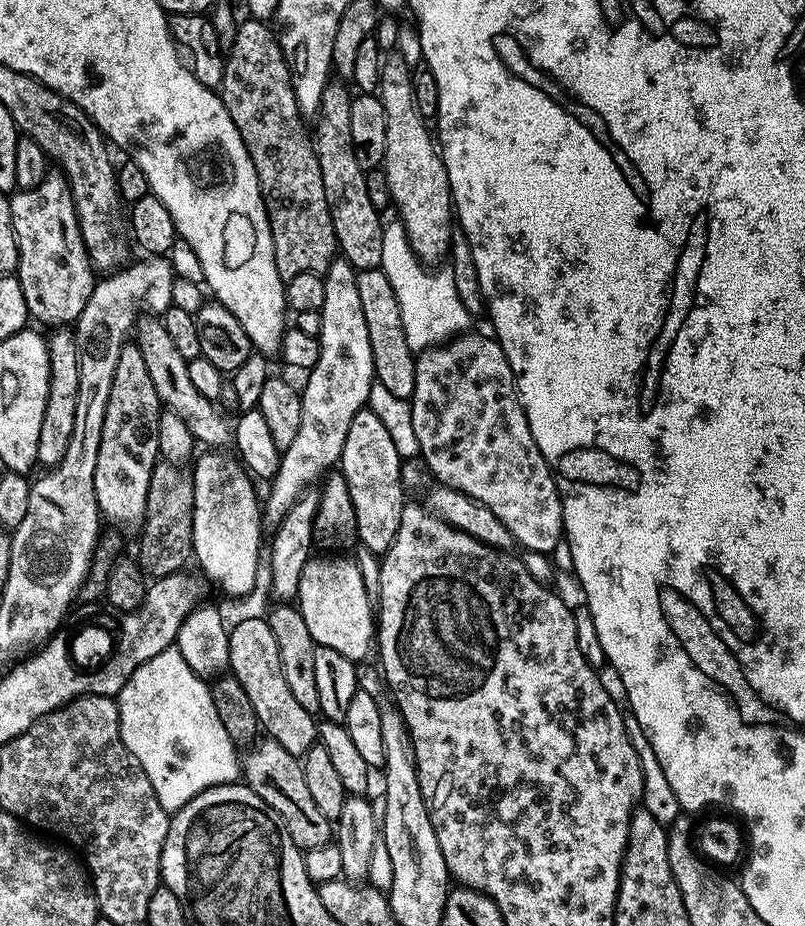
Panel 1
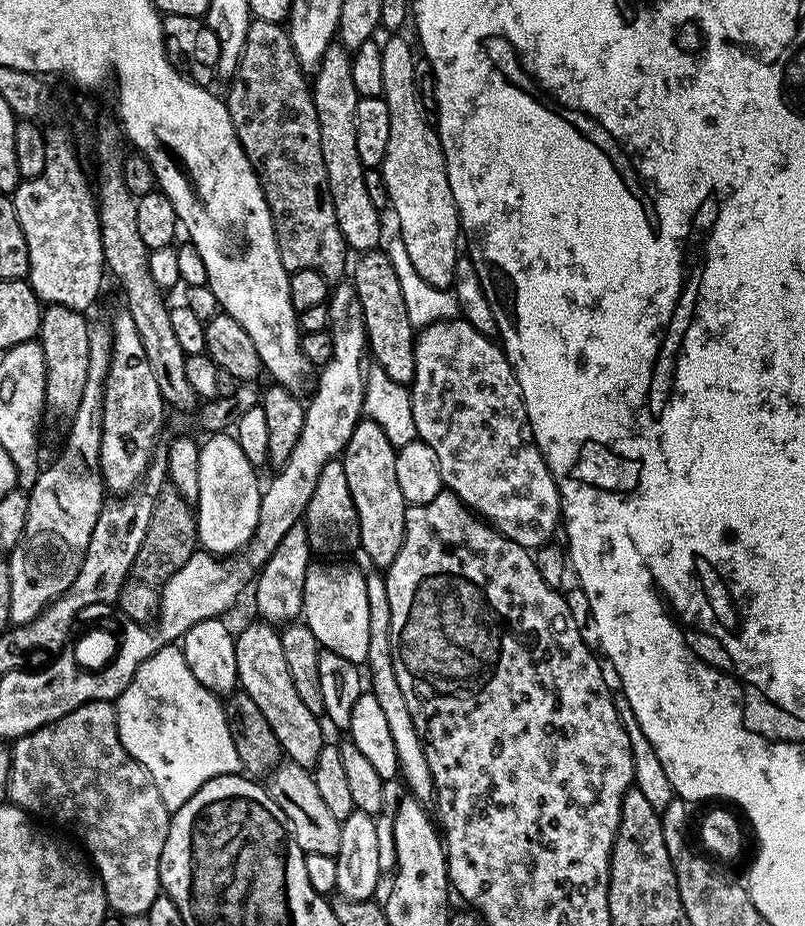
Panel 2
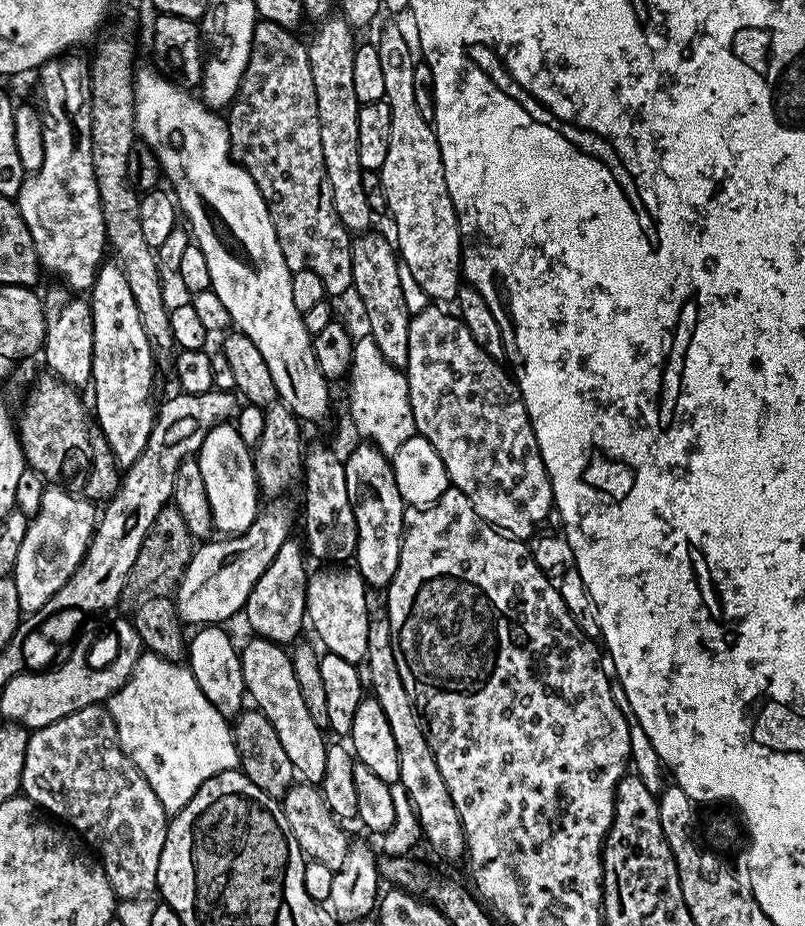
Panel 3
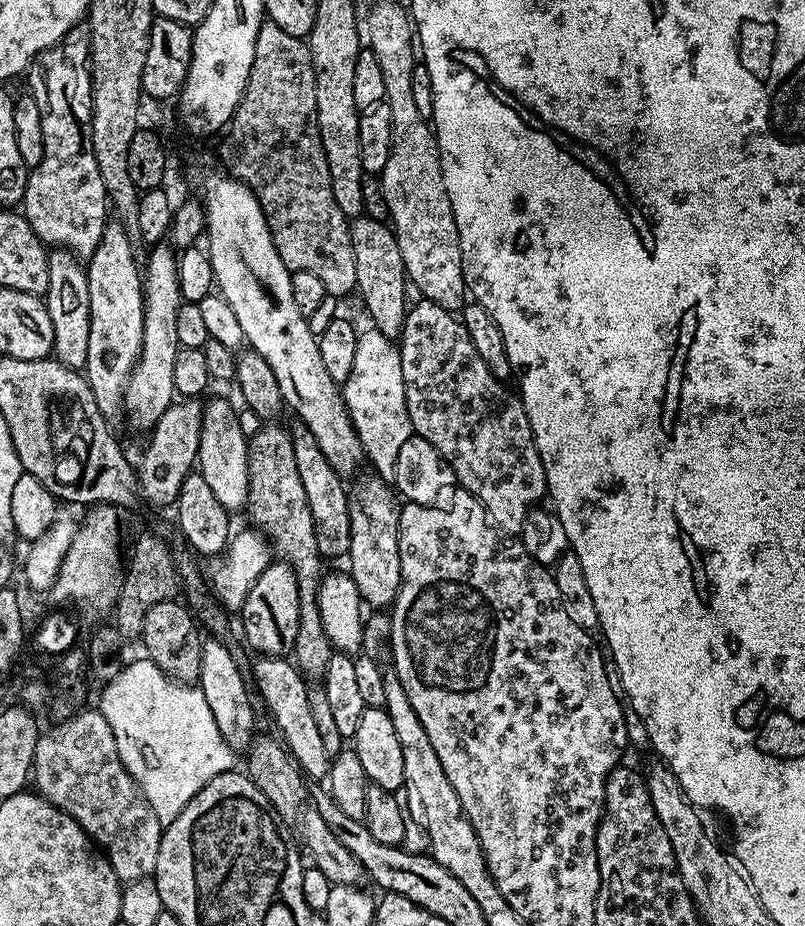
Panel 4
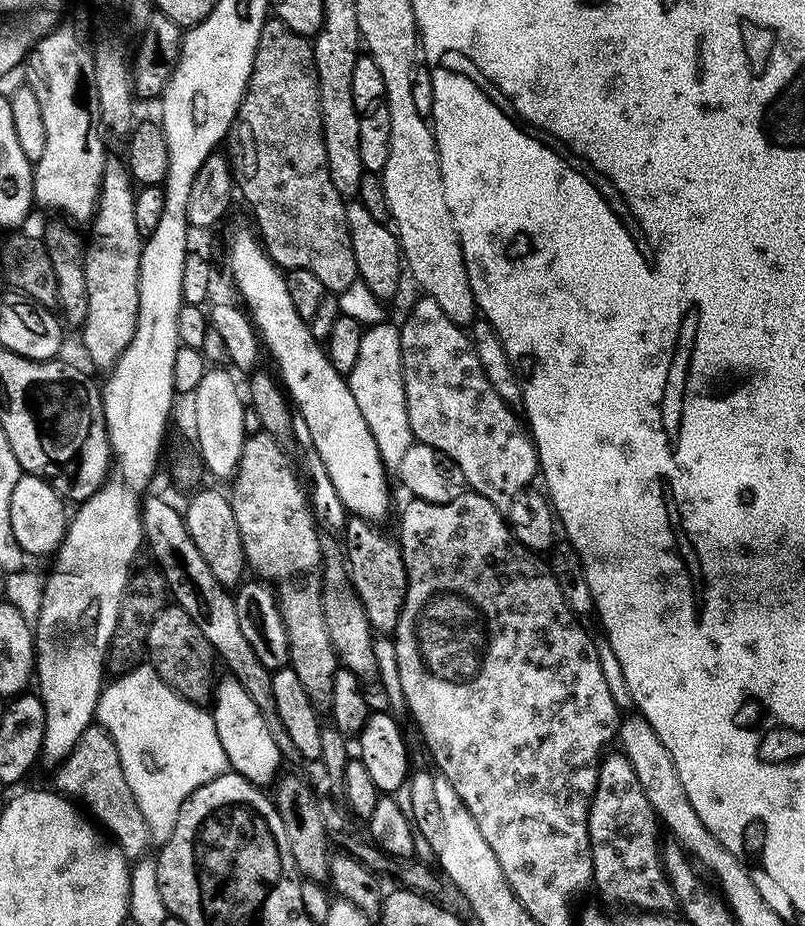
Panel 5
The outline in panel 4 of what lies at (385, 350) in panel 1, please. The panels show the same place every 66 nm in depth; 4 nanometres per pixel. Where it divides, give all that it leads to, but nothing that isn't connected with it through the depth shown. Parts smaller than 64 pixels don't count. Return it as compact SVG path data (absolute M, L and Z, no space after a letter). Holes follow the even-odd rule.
M369 214L351 217L348 229L354 246L354 270L358 270L356 292L368 311L371 327L386 338L399 341L404 325L404 314L410 307L410 298L404 289L406 273L402 262L402 250L398 250L396 233L387 223L375 220Z

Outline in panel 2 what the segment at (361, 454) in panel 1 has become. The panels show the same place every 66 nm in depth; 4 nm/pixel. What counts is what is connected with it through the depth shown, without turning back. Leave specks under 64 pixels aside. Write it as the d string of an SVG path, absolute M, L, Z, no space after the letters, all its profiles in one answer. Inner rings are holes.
M367 418L361 419L357 424L342 453L347 485L361 528L359 551L365 552L372 559L370 564L373 569L386 570L392 565L394 558L398 558L398 550L402 550L404 541L406 510L409 505L405 503L402 490L398 488L396 454L397 449L393 448L386 434L382 434L380 427Z

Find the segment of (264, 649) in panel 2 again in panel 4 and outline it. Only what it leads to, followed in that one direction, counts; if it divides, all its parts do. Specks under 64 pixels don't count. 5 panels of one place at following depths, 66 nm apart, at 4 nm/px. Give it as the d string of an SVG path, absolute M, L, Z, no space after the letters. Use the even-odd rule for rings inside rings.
M260 656L257 661L252 668L252 676L256 679L256 688L260 691L265 706L272 711L270 720L277 724L281 741L287 745L292 755L305 765L327 765L330 758L324 753L322 738L318 735L318 726L310 711L309 685L304 684L305 677L300 669L291 659L282 656Z

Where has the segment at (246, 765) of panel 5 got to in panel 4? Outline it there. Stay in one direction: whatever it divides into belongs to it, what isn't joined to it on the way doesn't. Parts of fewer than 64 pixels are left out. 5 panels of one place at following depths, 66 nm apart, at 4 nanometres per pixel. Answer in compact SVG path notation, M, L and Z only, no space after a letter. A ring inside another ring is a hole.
M208 638L200 646L200 693L210 705L210 714L214 714L214 722L218 722L218 730L222 738L231 746L233 753L240 754L251 745L257 735L256 712L252 709L252 700L248 697L248 688L244 685L244 676L236 665L230 649L220 638Z

